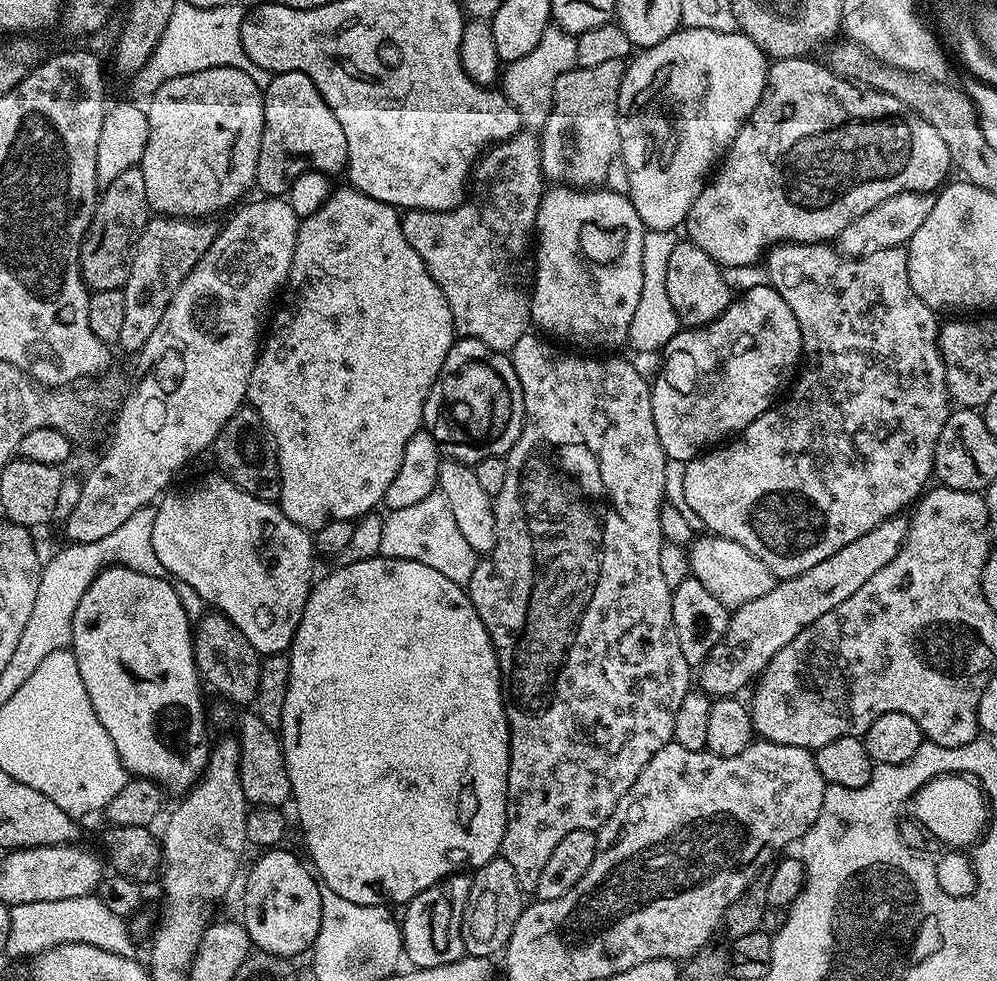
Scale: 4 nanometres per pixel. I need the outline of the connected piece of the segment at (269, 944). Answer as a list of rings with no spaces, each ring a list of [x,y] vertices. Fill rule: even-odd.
[[[277,846],[257,855],[260,857],[249,870],[248,881],[244,884],[242,923],[259,951],[296,958],[299,952],[307,953],[318,938],[318,926],[322,926],[322,894],[321,885],[309,865],[286,849]]]

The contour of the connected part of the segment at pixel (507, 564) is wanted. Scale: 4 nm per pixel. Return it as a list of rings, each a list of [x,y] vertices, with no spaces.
[[[529,330],[524,333],[522,338],[518,338],[518,342],[511,350],[512,365],[518,374],[518,382],[522,386],[522,394],[524,395],[524,425],[520,431],[520,436],[506,457],[506,482],[503,484],[500,493],[494,497],[496,545],[492,552],[487,553],[477,563],[474,574],[468,579],[466,585],[466,591],[468,597],[472,599],[474,610],[478,610],[478,618],[482,618],[482,622],[486,626],[486,634],[490,634],[490,642],[494,646],[500,667],[500,683],[504,685],[504,709],[508,715],[508,729],[510,730],[510,762],[508,763],[508,817],[506,818],[504,837],[500,843],[499,855],[506,862],[510,862],[510,867],[514,870],[514,878],[518,878],[520,891],[525,894],[535,893],[538,877],[542,874],[543,868],[546,867],[546,862],[550,859],[550,853],[553,852],[554,846],[558,846],[558,842],[562,842],[562,838],[566,838],[566,834],[570,834],[574,830],[586,830],[587,832],[599,830],[610,818],[610,814],[614,814],[622,794],[626,794],[626,790],[630,790],[630,786],[634,786],[634,782],[638,778],[638,774],[642,774],[646,762],[650,762],[650,758],[654,758],[654,754],[658,754],[658,750],[662,750],[662,746],[673,743],[674,717],[678,714],[678,706],[682,706],[682,698],[686,698],[686,694],[694,684],[693,669],[686,662],[686,658],[682,658],[682,646],[678,646],[678,634],[674,630],[674,618],[672,617],[673,589],[666,586],[666,581],[662,578],[660,559],[658,559],[660,548],[666,543],[660,525],[660,508],[666,502],[664,487],[666,486],[666,466],[669,459],[662,450],[662,442],[658,442],[658,430],[654,426],[654,410],[652,409],[652,389],[649,381],[644,381],[643,374],[630,361],[616,356],[620,354],[608,354],[605,355],[608,356],[605,360],[599,360],[596,357],[599,355],[596,354],[575,356],[574,353],[563,352],[562,349],[555,348],[555,346],[560,347],[555,343],[546,342],[543,335]]]

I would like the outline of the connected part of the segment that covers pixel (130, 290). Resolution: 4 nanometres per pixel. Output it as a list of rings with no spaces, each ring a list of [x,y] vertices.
[[[159,214],[153,215],[149,219],[148,225],[142,229],[140,236],[136,239],[136,246],[132,250],[128,266],[128,277],[122,289],[126,298],[126,322],[122,322],[119,351],[139,354],[142,346],[146,346],[150,334],[154,334],[154,326],[158,326],[162,314],[166,314],[166,306],[170,306],[178,286],[182,286],[186,274],[190,274],[190,270],[194,270],[194,266],[200,261],[202,254],[206,254],[206,250],[210,250],[218,231],[217,225],[214,226],[212,223],[213,221],[208,218],[181,218]]]

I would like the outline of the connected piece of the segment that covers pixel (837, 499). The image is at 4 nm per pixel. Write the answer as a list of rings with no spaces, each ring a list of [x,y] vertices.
[[[789,242],[768,249],[767,264],[767,283],[771,284],[774,290],[778,290],[778,294],[782,294],[786,306],[790,306],[794,318],[798,318],[798,330],[802,334],[804,347],[800,381],[798,376],[791,385],[792,393],[790,388],[779,403],[768,408],[754,422],[750,422],[750,426],[746,426],[744,431],[731,442],[713,447],[685,463],[682,491],[686,494],[686,502],[683,507],[697,521],[700,519],[708,527],[705,529],[709,533],[730,538],[738,542],[738,546],[746,546],[746,550],[750,550],[750,554],[761,560],[772,571],[773,576],[787,578],[800,576],[806,570],[810,570],[810,566],[818,566],[818,562],[830,558],[835,552],[842,550],[842,546],[862,538],[862,534],[874,530],[874,526],[889,520],[891,516],[901,515],[907,504],[912,506],[919,501],[934,476],[932,471],[934,446],[938,442],[938,434],[942,434],[942,426],[950,411],[950,397],[946,386],[946,370],[940,357],[937,313],[926,302],[922,302],[922,298],[918,298],[918,294],[914,294],[910,286],[907,247],[874,250],[865,256],[845,256],[828,242],[818,244]]]

